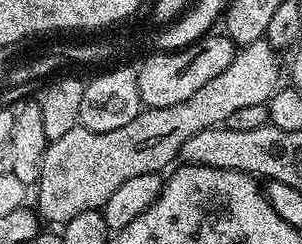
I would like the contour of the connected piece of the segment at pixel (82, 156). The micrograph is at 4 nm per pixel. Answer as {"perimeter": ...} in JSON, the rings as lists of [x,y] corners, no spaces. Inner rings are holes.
{"perimeter":[[[263,37],[252,44],[241,46],[236,52],[234,61],[230,62],[218,77],[207,81],[202,89],[194,89],[194,93],[190,93],[186,101],[141,110],[140,115],[134,117],[134,121],[122,125],[122,129],[110,129],[110,133],[98,133],[78,125],[70,129],[70,133],[51,140],[44,154],[40,178],[34,187],[36,190],[34,207],[41,220],[48,222],[49,219],[52,223],[63,225],[78,217],[78,213],[103,209],[106,201],[110,201],[110,193],[114,193],[118,185],[131,181],[134,177],[142,177],[142,173],[154,175],[163,172],[163,167],[170,166],[174,161],[176,163],[182,145],[185,145],[194,134],[202,133],[207,127],[227,124],[229,117],[238,109],[250,109],[250,105],[268,103],[277,92],[276,82],[280,79],[280,59],[276,55],[279,55],[277,48]]]}

